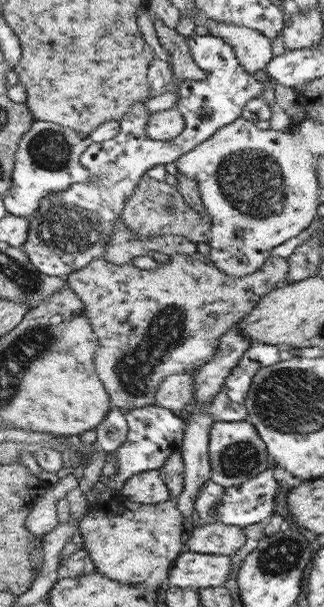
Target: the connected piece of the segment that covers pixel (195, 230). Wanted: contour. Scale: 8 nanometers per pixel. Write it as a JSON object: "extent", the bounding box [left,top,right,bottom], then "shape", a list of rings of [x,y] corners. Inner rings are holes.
{"extent":[121,174,212,243],"shape":[[[147,174],[140,180],[136,192],[126,200],[121,220],[129,231],[137,233],[140,238],[175,235],[183,236],[196,243],[202,241],[208,243],[210,239],[208,233],[212,228],[211,216],[197,212],[185,202],[182,194],[179,194],[173,186],[169,186],[165,180],[158,181]],[[203,216],[205,216],[205,222],[203,222]],[[203,232],[205,232],[205,236],[203,236]]]}

